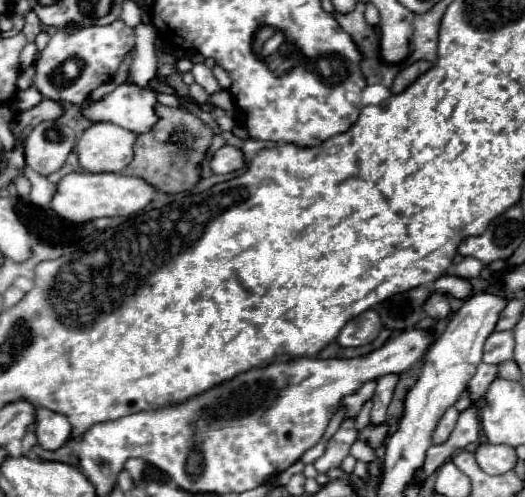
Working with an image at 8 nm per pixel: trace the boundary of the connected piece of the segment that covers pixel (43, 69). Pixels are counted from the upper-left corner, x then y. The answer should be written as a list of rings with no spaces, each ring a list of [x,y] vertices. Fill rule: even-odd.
[[[115,20],[109,26],[81,26],[75,32],[55,30],[49,44],[41,52],[41,60],[37,64],[35,86],[43,94],[43,98],[57,102],[73,102],[81,104],[97,86],[109,82],[117,72],[123,58],[133,50],[135,34],[133,28],[125,26],[125,22]],[[69,58],[81,60],[81,72],[73,80],[63,80],[63,62]]]

